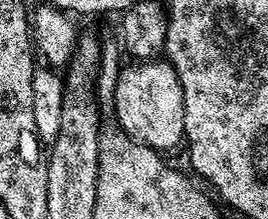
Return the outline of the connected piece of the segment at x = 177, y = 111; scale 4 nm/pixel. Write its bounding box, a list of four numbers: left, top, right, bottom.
[114,59,184,150]

